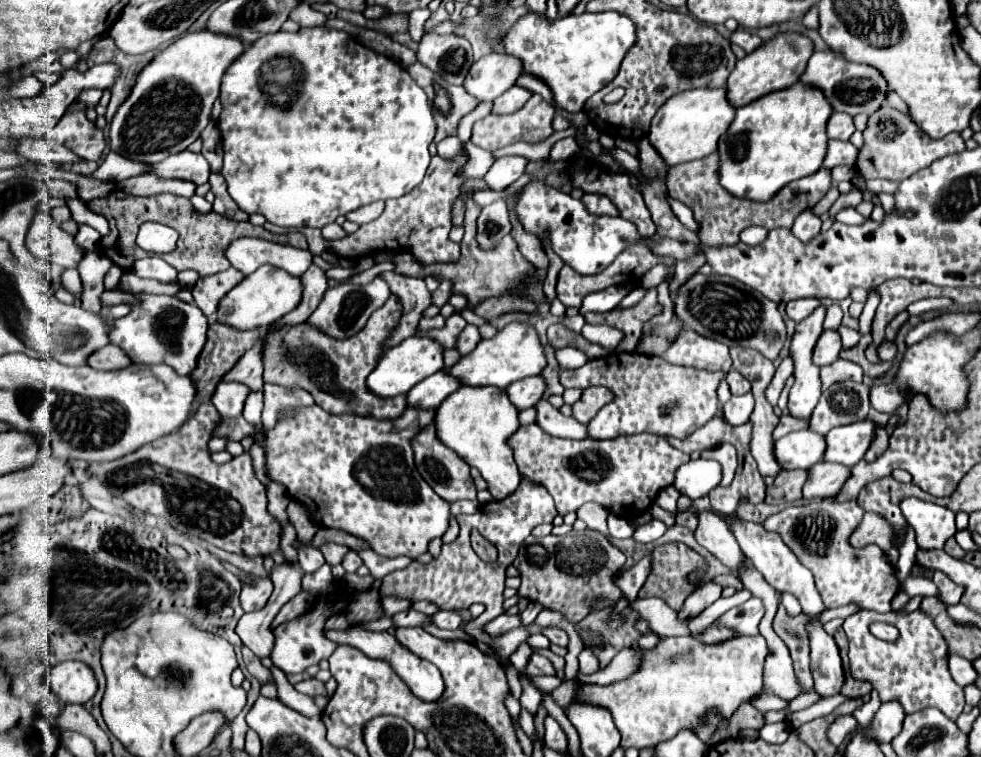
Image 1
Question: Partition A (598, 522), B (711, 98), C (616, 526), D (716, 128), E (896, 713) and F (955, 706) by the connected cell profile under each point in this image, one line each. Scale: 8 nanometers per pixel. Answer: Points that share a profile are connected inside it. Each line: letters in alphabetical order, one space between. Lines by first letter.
A
B D
C
E
F

